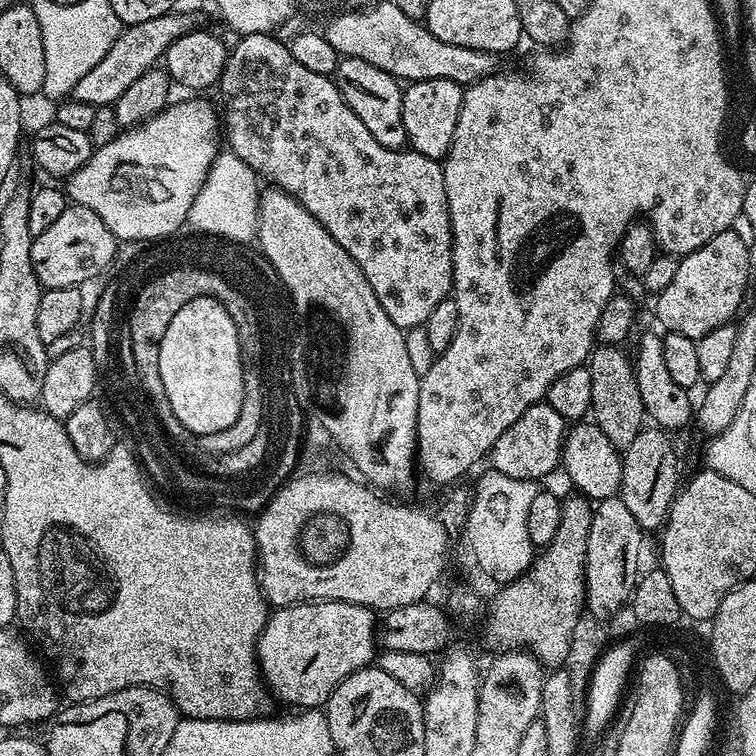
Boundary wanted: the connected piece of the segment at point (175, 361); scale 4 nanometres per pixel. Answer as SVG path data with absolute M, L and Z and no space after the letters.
M194 298L194 302L186 302L186 306L182 306L182 310L178 310L178 314L174 314L170 326L166 326L166 338L162 338L160 348L157 350L155 360L158 362L158 370L162 374L162 386L166 388L166 398L170 402L170 410L174 414L177 425L185 433L190 429L196 428L197 431L211 431L216 428L222 428L229 424L236 416L236 411L240 406L240 386L243 383L243 363L240 361L240 339L238 338L238 330L234 326L234 318L230 318L230 314L222 307L214 298Z

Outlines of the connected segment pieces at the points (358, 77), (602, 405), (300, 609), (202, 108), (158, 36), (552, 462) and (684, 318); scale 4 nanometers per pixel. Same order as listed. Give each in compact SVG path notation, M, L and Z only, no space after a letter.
M346 56L337 61L334 73L336 89L342 94L346 106L350 106L350 110L354 110L354 114L362 118L362 126L366 126L366 130L370 130L370 134L374 134L374 138L382 142L382 146L403 149L408 144L408 135L402 122L404 94L401 81L370 62L362 62L362 58Z
M597 345L589 356L591 421L618 450L625 449L644 426L646 413L638 393L635 367L617 345Z
M318 600L275 609L256 643L256 663L269 693L284 704L293 704L296 710L316 710L312 708L327 705L332 691L347 676L369 667L377 659L378 620L372 616L373 609L341 600Z
M200 98L192 99L196 100L169 103L156 116L148 118L139 126L121 131L120 135L115 136L106 146L95 149L92 157L73 176L67 177L67 199L71 203L94 210L94 214L98 214L98 218L102 218L102 222L106 222L109 230L116 235L117 241L163 241L164 233L180 223L180 218L186 216L194 198L204 187L204 180L218 158L218 116L217 113L215 116L211 106L203 104Z
M173 10L158 18L152 18L147 22L136 23L125 27L118 39L115 40L106 57L102 58L94 69L90 70L75 86L73 97L88 105L100 107L113 105L117 99L134 83L140 76L151 69L167 52L168 48L190 32L195 32L201 27L204 16L200 12L180 12Z
M547 402L530 406L522 418L518 418L518 422L514 422L514 426L510 426L510 430L506 430L498 442L494 442L490 453L491 467L510 478L543 481L543 476L561 467L565 435L566 421L558 410L551 408Z
M729 230L714 234L706 246L679 257L680 265L670 286L655 297L661 329L686 334L686 338L698 341L710 334L710 330L729 323L741 311L740 303L748 288L748 252L749 244Z

